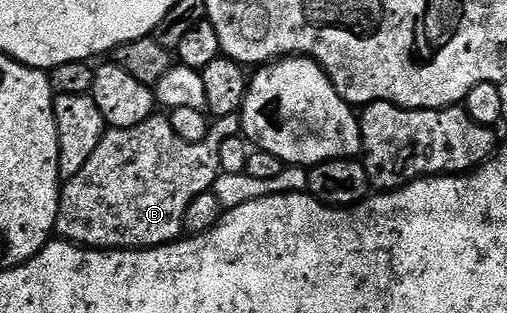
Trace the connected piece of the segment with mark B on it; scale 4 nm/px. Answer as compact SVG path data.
M153 113L146 121L133 127L105 130L98 149L94 149L94 153L90 153L90 161L82 165L82 173L63 184L55 234L79 247L106 251L131 251L175 243L185 234L186 213L194 199L213 190L215 179L221 175L222 145L230 137L240 134L239 114L216 119L209 126L207 137L200 143L182 141L182 137L174 133L168 118L163 114L160 116L160 113Z

